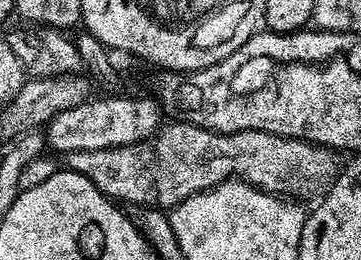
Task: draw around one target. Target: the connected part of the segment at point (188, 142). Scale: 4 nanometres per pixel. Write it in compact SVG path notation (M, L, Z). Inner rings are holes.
M176 120L171 124L173 126L161 125L152 137L134 144L70 152L66 155L67 169L86 176L86 180L94 183L108 198L120 204L133 202L136 208L171 208L190 196L212 189L219 182L229 181L233 176L265 190L267 194L287 196L292 200L316 200L334 185L342 169L341 155L333 147L306 142L303 138L284 138L280 134L267 134L261 130L216 134L213 130L191 126L189 122Z

